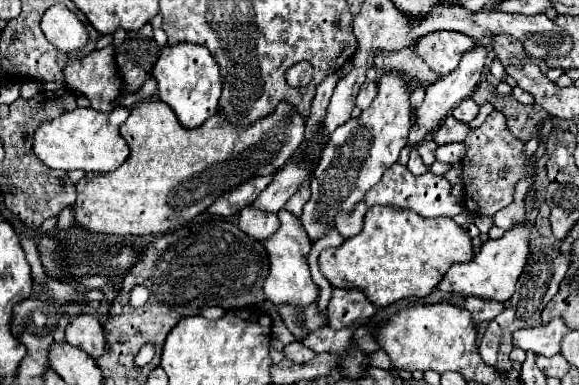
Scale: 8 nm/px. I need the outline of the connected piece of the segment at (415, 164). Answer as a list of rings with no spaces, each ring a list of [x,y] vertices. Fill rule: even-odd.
[[[413,149],[413,151],[411,151],[411,159],[409,159],[407,167],[409,167],[409,171],[411,171],[413,175],[423,175],[423,173],[427,173],[427,171],[429,171],[429,169],[425,167],[425,163],[421,161],[421,157],[419,157],[417,149]]]

